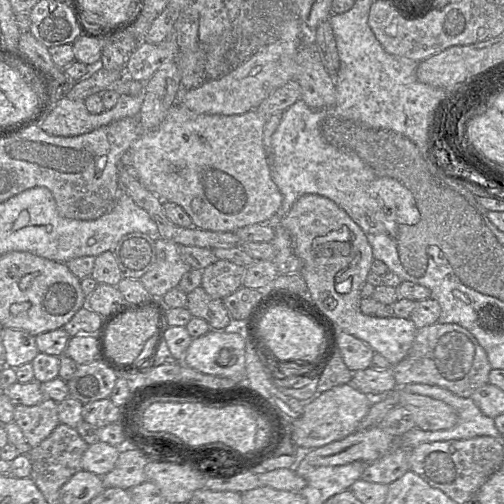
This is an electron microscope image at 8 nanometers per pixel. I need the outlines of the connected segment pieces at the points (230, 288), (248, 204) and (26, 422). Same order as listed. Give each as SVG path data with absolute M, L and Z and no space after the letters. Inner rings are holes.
M217 259L202 270L201 286L214 299L223 299L243 286L247 267L229 260Z
M175 103L165 119L156 131L143 132L132 144L129 151L131 154L131 167L139 182L149 191L157 195L163 202L174 202L180 205L193 221L193 225L197 228L218 231L218 232L234 232L237 229L252 225L262 224L271 221L280 209L283 196L277 185L274 183L270 173L269 157L263 145L264 126L267 117L260 114L256 109L250 110L239 115L219 115L219 114L198 114L179 103Z
M45 399L34 406L15 405L14 422L21 428L29 446L34 448L46 439L60 424L58 418L58 403L53 399Z

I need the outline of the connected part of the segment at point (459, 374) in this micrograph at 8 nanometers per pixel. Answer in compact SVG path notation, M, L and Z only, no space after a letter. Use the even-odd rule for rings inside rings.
M438 322L418 329L405 358L392 366L397 386L407 384L435 385L463 398L470 398L477 389L489 383L488 376L491 369L485 350L468 330L458 324Z

